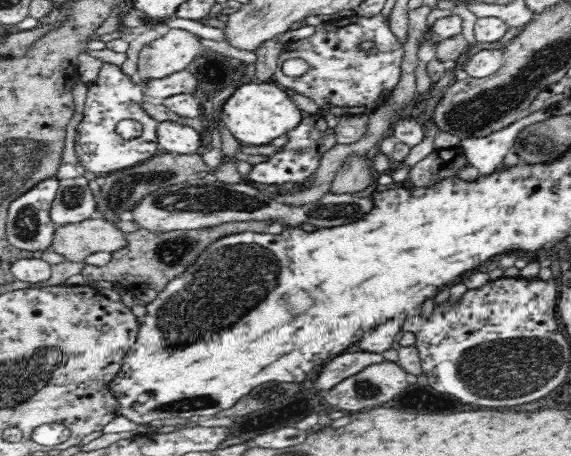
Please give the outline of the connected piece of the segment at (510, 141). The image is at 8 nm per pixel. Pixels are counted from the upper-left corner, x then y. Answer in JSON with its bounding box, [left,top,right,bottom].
[460,105,552,176]

